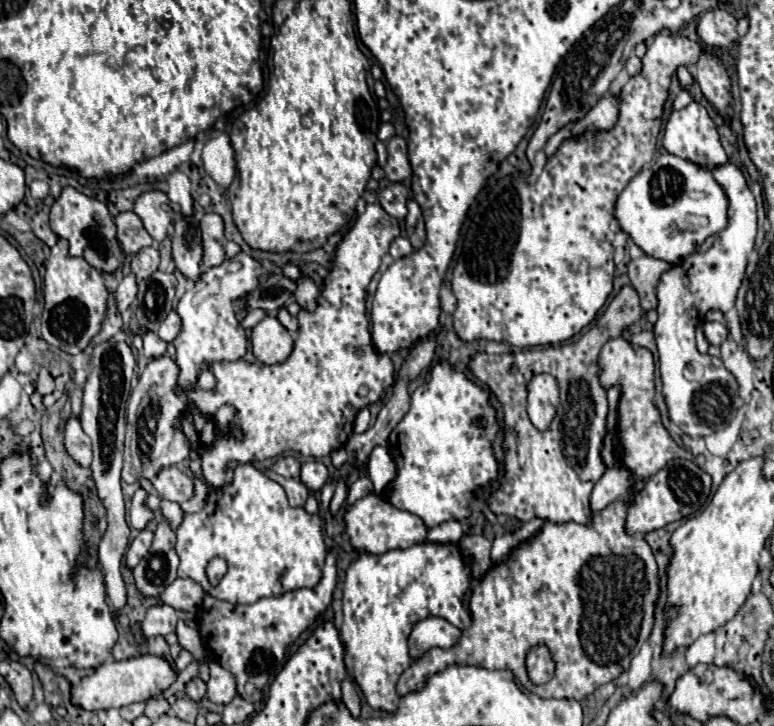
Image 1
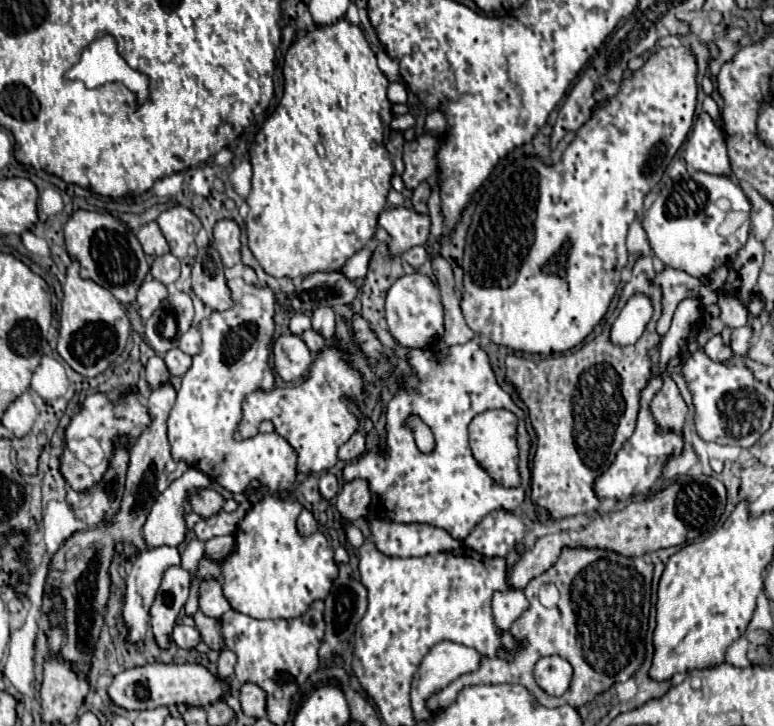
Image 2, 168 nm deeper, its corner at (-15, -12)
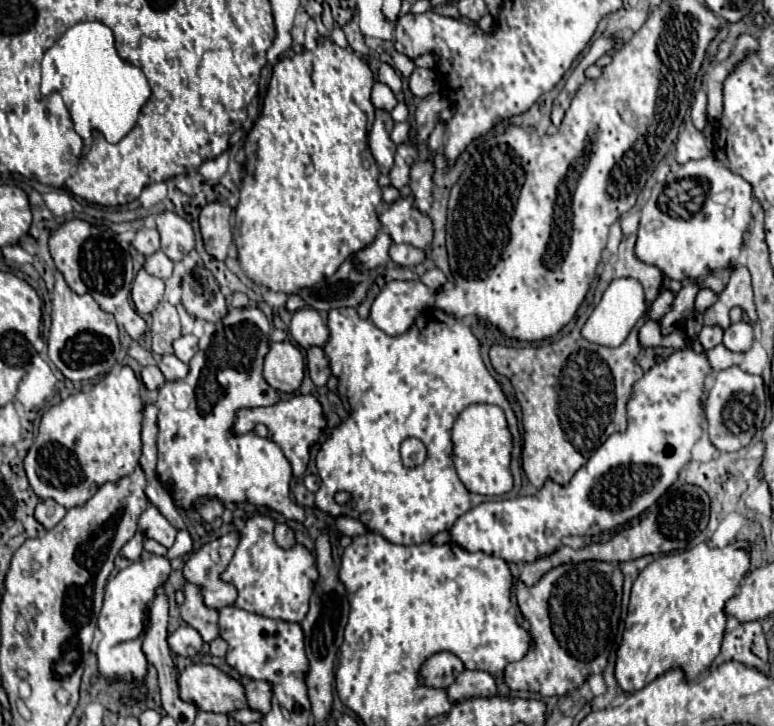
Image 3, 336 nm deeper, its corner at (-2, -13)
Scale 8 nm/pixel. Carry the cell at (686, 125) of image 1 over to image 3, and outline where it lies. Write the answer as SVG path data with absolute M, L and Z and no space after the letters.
M686 121L682 125L682 131L680 131L678 143L676 143L676 161L686 163L690 159L702 159L708 153L710 151L706 147L704 135L690 121Z

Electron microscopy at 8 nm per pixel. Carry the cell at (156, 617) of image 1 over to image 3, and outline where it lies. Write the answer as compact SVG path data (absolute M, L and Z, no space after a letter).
M178 627L174 633L168 635L168 645L176 655L182 657L196 657L202 651L202 637L196 629L192 627Z

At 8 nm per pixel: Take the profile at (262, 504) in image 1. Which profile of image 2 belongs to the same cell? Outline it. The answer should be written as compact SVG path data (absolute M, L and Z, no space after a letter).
M263 494L239 522L233 552L219 562L203 556L195 578L199 582L211 578L219 580L231 608L251 618L301 616L311 602L327 598L339 574L327 538L319 530L309 536L299 534L297 516L301 510L303 506L293 498Z

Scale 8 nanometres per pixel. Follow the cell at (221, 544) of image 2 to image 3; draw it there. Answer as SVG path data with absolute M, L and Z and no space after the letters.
M228 533L196 553L190 555L188 563L184 565L184 577L190 583L196 583L204 591L204 601L210 607L226 607L234 605L238 593L232 583L222 581L222 573L226 571L226 565L230 563L234 549L238 545L238 533Z

